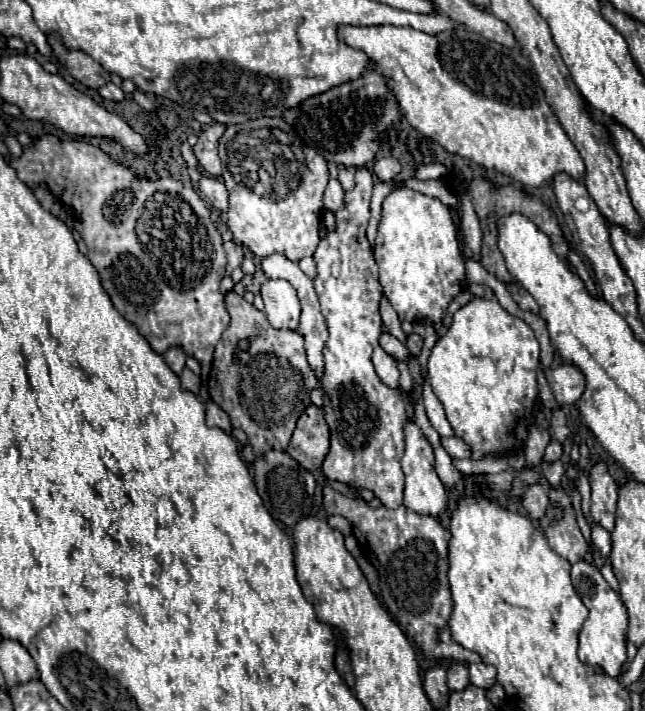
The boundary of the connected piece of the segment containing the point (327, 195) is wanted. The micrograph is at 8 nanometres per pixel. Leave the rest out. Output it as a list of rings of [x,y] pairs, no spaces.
[[[332,178],[324,192],[324,206],[330,212],[338,212],[338,208],[342,208],[342,200],[344,200],[344,190],[342,190],[340,182]]]

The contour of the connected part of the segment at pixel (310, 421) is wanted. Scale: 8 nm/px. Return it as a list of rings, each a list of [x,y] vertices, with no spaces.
[[[310,404],[296,422],[286,452],[306,470],[318,470],[330,450],[330,428],[320,406]]]

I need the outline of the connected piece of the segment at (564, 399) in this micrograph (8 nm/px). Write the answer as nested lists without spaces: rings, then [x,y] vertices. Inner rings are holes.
[[[562,364],[560,368],[548,370],[546,378],[550,382],[550,388],[560,404],[574,404],[580,400],[584,388],[586,388],[586,378],[584,374],[574,366],[574,364]]]

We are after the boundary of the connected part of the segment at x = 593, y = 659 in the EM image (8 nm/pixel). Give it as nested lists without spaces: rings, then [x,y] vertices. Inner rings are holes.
[[[576,562],[572,566],[572,584],[576,592],[580,594],[584,606],[590,610],[582,630],[580,630],[580,648],[578,658],[584,664],[596,666],[604,674],[618,678],[622,664],[628,660],[626,656],[626,628],[628,628],[628,614],[626,606],[620,600],[620,596],[608,586],[608,582],[602,578],[602,574],[588,562]]]

